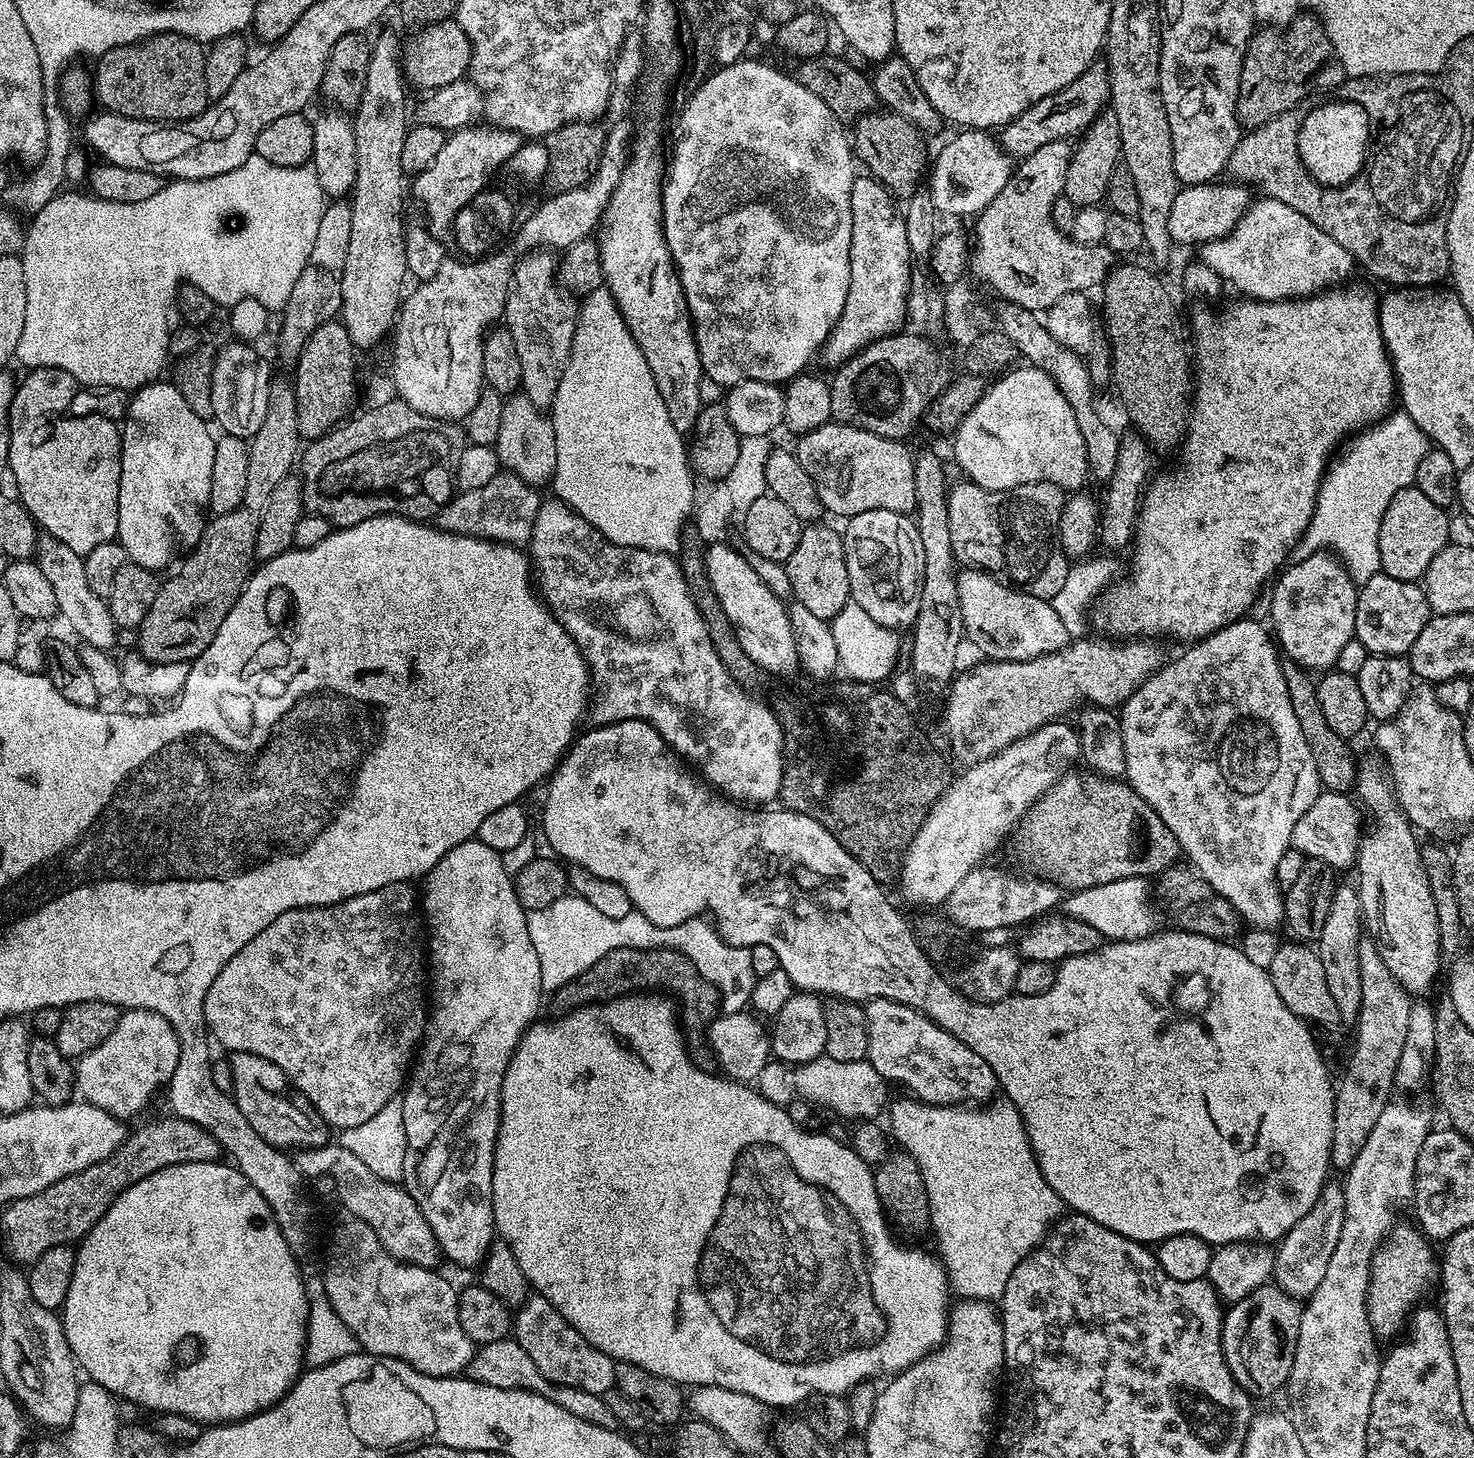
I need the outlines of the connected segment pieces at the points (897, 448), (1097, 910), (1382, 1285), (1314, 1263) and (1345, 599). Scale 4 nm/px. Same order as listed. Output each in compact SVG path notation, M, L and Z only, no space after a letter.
M829 422L803 433L794 445L802 470L814 478L825 509L849 518L868 510L911 513L916 507L915 459L907 443L882 438L870 430Z
M1131 876L1114 882L1100 883L1094 887L1077 889L1065 897L1062 908L1065 915L1094 926L1105 939L1139 940L1143 936L1153 935L1161 927L1160 916L1152 905L1151 894L1148 893L1148 884L1149 881L1145 877Z
M1393 1227L1388 1235L1380 1241L1380 1247L1372 1256L1372 1273L1368 1279L1368 1318L1372 1323L1372 1331L1380 1338L1392 1336L1396 1331L1397 1335L1401 1331L1406 1317L1421 1301L1419 1300L1420 1295L1427 1290L1427 1284L1431 1280L1433 1283L1438 1272L1437 1257L1432 1257L1433 1245L1415 1227L1412 1228Z
M1330 1183L1323 1185L1313 1205L1278 1241L1274 1252L1273 1281L1278 1288L1293 1298L1305 1299L1318 1288L1318 1283L1322 1282L1322 1277L1326 1274L1327 1263L1334 1252L1334 1246L1338 1246L1338 1234L1342 1232L1344 1217L1344 1189L1339 1183Z
M1322 551L1289 563L1275 584L1271 627L1283 653L1309 670L1331 669L1342 654L1342 646L1356 635L1357 581L1335 555Z

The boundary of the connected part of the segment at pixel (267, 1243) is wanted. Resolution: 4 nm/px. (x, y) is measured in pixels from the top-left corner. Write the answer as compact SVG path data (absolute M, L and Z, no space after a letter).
M207 1160L206 1162L186 1162L185 1164L166 1166L154 1174L142 1178L142 1182L134 1182L128 1187L112 1203L110 1208L106 1210L106 1214L102 1214L102 1218L88 1231L87 1236L79 1241L78 1247L75 1249L76 1261L72 1267L72 1277L68 1283L68 1293L62 1305L62 1319L66 1342L70 1346L77 1365L82 1369L83 1375L85 1372L86 1375L84 1376L89 1381L105 1387L116 1398L125 1396L126 1399L133 1400L134 1403L141 1404L144 1408L157 1408L160 1412L173 1412L174 1415L185 1416L188 1420L201 1420L201 1425L204 1426L212 1426L217 1422L244 1420L248 1416L253 1416L255 1412L261 1412L262 1409L271 1408L272 1405L277 1404L292 1389L292 1383L305 1367L304 1339L306 1338L306 1330L308 1329L308 1297L306 1295L306 1287L304 1288L304 1280L300 1277L300 1268L296 1265L299 1264L297 1257L292 1255L286 1238L282 1238L282 1230L278 1226L274 1214L270 1210L270 1206L266 1206L266 1198L262 1198L262 1194L258 1194L258 1190L254 1190L254 1186L240 1172L239 1167L233 1166L231 1163L228 1163L229 1165L224 1163Z

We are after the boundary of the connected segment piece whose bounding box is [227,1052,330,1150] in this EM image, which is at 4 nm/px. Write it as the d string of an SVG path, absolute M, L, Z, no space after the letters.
M232 1052L227 1061L232 1071L230 1095L236 1101L238 1110L242 1110L242 1118L254 1126L254 1130L266 1143L281 1150L308 1149L329 1143L329 1125L319 1115L311 1111L303 1112L294 1101L284 1096L275 1096L268 1089L272 1080L281 1079L282 1073L277 1064L249 1052Z

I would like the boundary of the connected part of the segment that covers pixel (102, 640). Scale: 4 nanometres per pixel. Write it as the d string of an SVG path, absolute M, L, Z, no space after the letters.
M44 534L37 539L36 563L42 574L53 587L57 613L91 648L111 651L116 642L118 629L109 613L107 601L90 590L87 585L85 562L83 557L70 549L65 543L58 542L54 537Z

